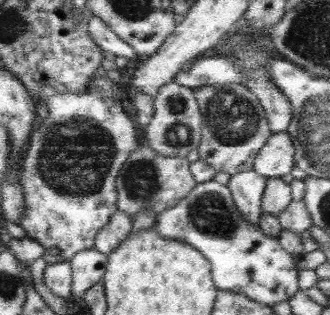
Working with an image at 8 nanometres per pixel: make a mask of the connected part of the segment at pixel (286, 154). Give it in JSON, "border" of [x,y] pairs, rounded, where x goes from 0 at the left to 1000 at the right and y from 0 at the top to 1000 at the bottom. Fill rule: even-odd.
{"border":[[[867,416],[827,419],[776,489],[767,540],[803,565],[848,565],[894,530],[891,463]]]}

